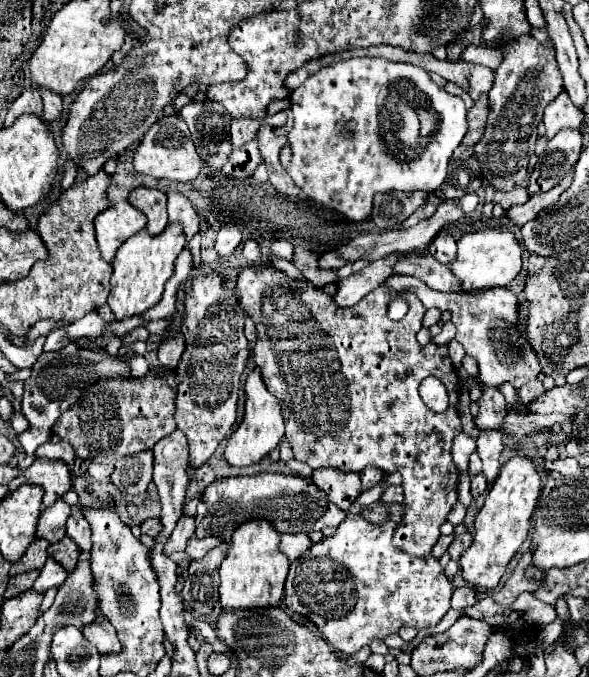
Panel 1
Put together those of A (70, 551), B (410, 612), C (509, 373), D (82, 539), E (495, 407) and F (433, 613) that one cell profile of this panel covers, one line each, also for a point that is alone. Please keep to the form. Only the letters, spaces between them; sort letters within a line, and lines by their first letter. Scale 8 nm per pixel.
A
B F
C
D
E

